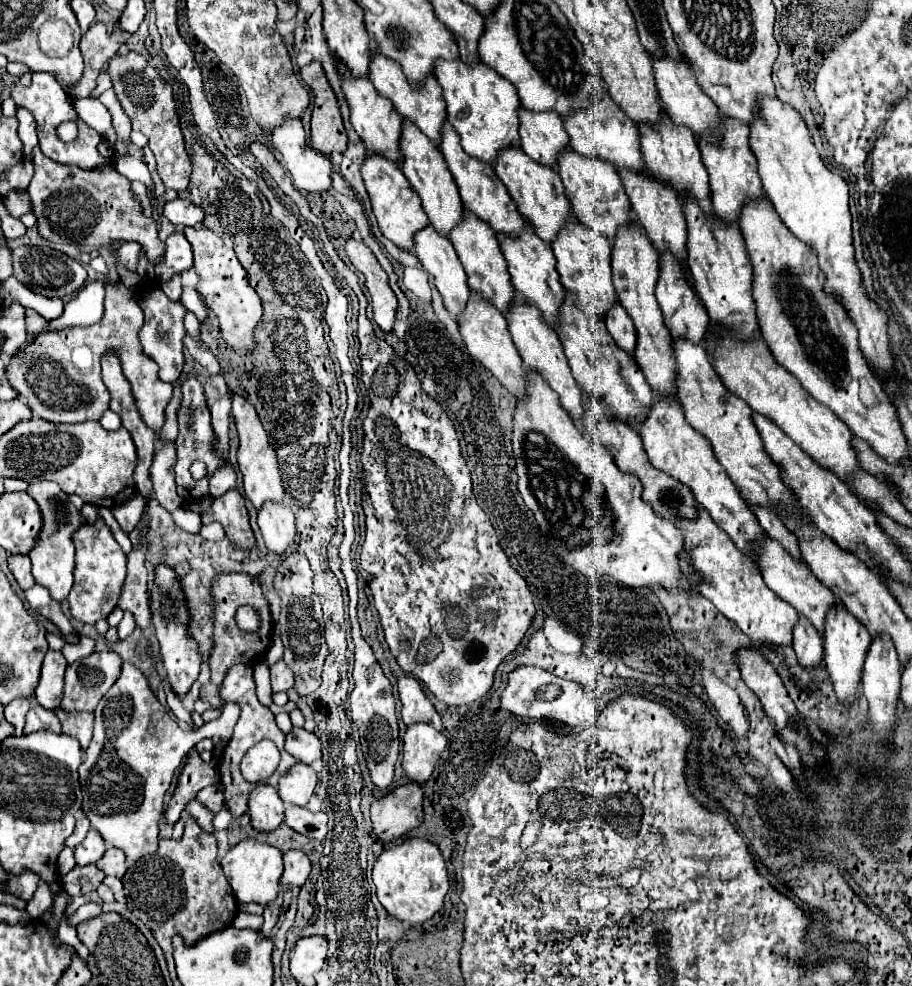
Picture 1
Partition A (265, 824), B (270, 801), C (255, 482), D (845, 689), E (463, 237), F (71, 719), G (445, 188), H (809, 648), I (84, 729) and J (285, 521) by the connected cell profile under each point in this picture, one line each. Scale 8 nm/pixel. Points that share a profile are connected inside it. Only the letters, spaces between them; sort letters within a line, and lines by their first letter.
A B
C
D
E
F I
G
H
J

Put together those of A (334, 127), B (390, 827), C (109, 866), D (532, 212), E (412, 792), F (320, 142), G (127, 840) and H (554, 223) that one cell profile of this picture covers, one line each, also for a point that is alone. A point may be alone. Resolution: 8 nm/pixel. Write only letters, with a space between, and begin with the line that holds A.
A F
B E
C
D H
G

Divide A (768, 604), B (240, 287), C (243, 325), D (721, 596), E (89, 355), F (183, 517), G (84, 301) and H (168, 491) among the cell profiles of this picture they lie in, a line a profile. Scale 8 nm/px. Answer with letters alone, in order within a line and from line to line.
A D
B C
E
F
G
H

